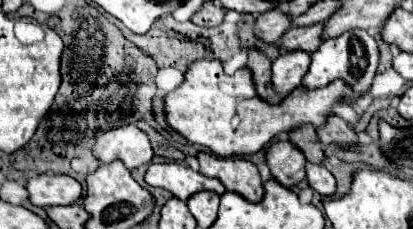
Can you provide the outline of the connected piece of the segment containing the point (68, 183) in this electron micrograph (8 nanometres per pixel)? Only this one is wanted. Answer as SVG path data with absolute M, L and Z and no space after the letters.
M34 176L28 180L30 202L34 206L68 206L82 198L82 186L72 176Z

